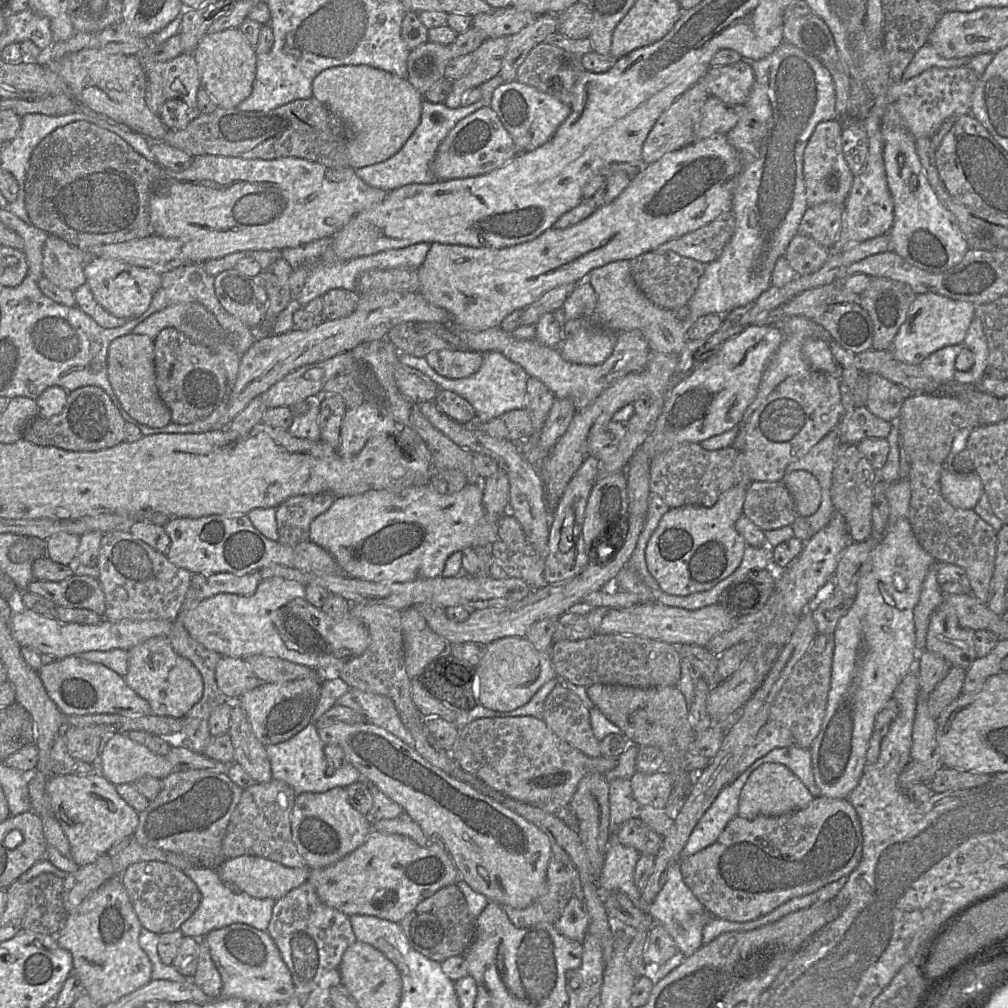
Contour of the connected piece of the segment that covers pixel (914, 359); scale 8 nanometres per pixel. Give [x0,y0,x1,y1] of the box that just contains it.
[891,293,976,365]

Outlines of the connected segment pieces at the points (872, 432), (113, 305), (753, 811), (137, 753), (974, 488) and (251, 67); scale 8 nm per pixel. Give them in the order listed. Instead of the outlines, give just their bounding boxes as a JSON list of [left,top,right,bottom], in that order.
[[837,407,892,445],[84,258,162,320],[738,763,814,819],[98,733,181,785],[940,468,984,510],[192,28,257,109]]

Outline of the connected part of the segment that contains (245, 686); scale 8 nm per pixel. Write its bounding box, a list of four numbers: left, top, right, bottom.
[215,656,262,699]

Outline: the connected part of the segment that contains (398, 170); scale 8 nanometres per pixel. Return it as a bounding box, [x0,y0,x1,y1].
[355,75,505,192]

